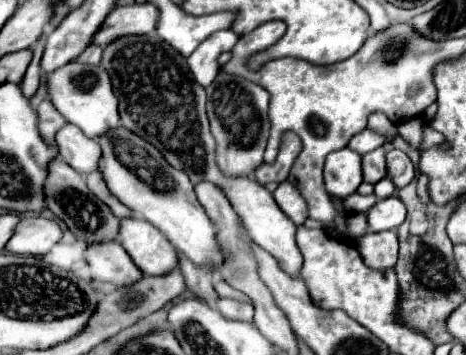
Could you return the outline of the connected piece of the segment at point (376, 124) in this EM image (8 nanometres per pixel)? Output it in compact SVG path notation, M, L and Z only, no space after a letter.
M373 112L373 114L369 116L369 128L371 128L371 130L379 130L381 134L391 132L393 136L397 136L395 124L393 124L393 122L383 114L383 112Z

